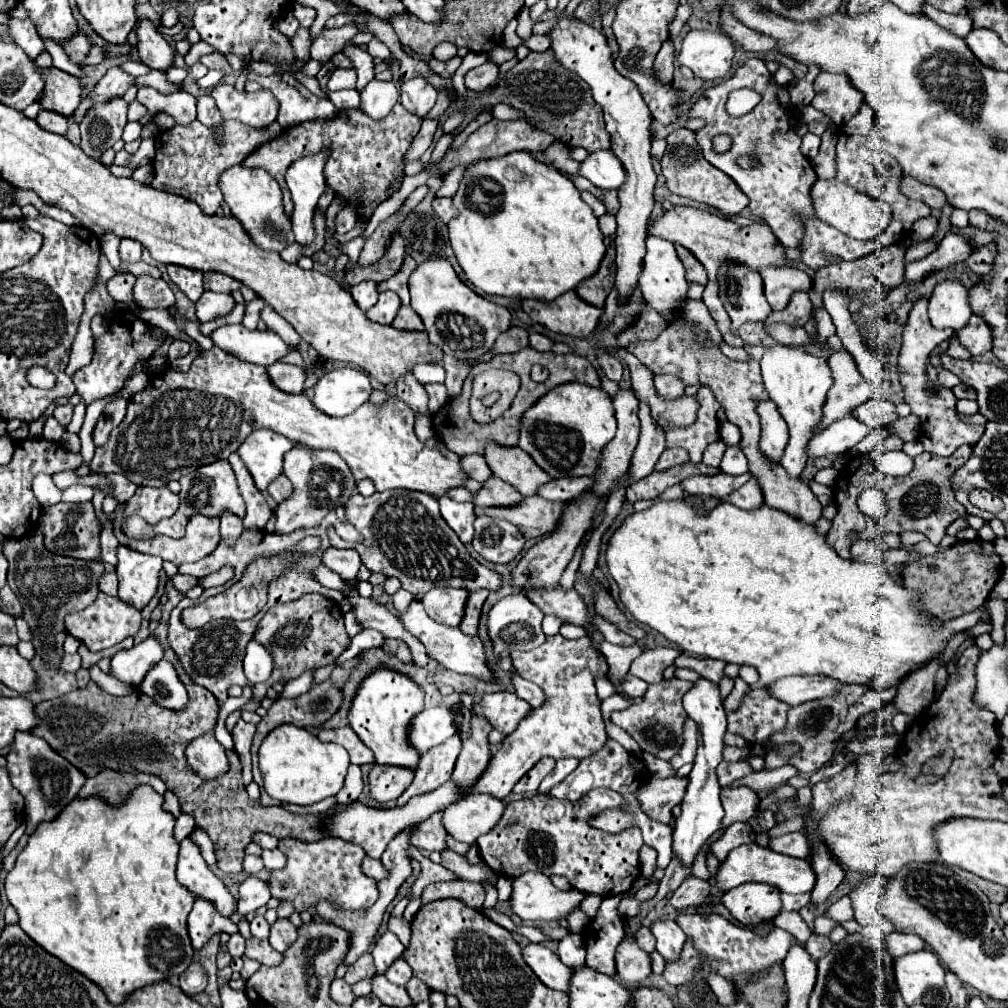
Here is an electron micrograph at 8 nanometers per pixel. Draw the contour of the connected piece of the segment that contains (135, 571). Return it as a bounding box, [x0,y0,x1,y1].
[116,547,162,611]

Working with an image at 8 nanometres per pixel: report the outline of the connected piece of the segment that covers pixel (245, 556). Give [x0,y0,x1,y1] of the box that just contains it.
[178,529,308,603]

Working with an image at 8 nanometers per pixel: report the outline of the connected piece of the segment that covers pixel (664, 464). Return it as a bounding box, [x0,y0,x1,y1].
[656,449,688,471]

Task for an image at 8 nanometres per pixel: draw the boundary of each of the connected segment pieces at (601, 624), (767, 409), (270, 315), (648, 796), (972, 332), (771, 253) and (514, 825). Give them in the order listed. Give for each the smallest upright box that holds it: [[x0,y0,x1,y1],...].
[[594,615,636,647],[756,399,786,461],[260,305,300,347],[636,775,686,827],[956,315,992,357],[650,207,794,347],[478,789,644,897]]

